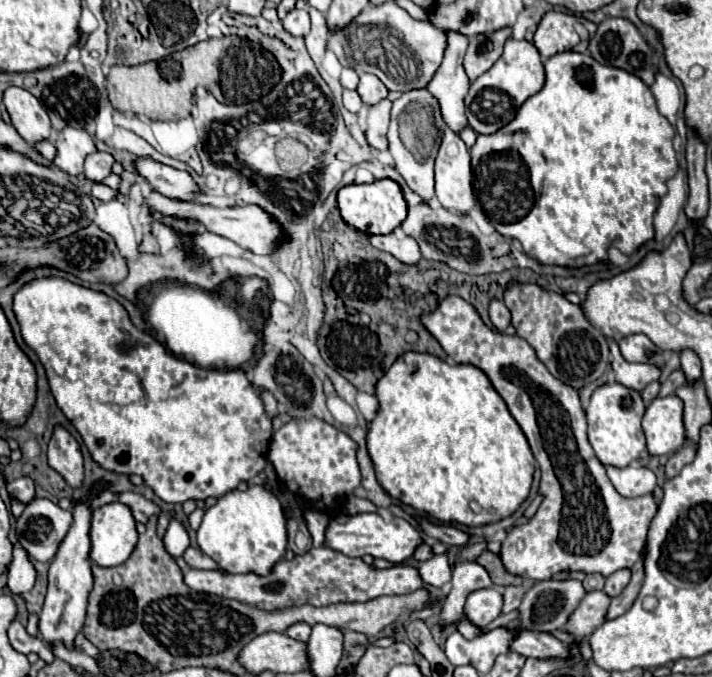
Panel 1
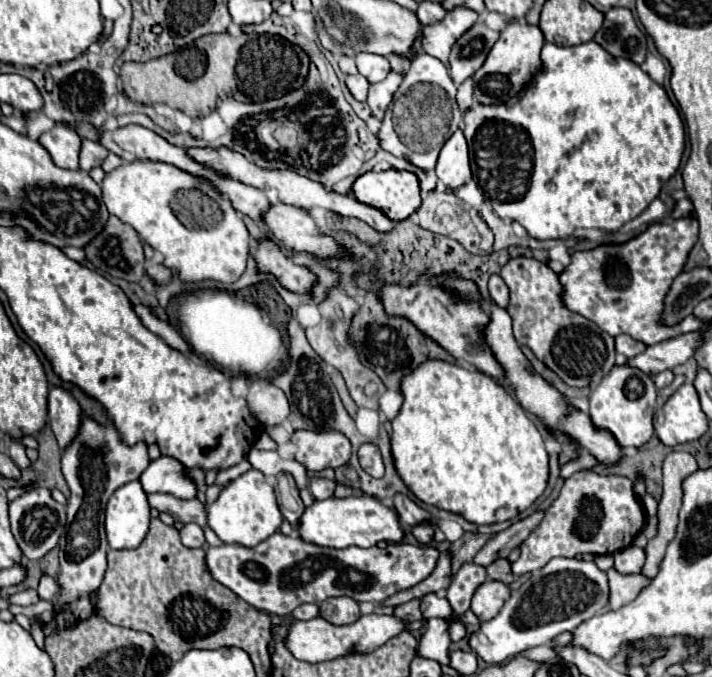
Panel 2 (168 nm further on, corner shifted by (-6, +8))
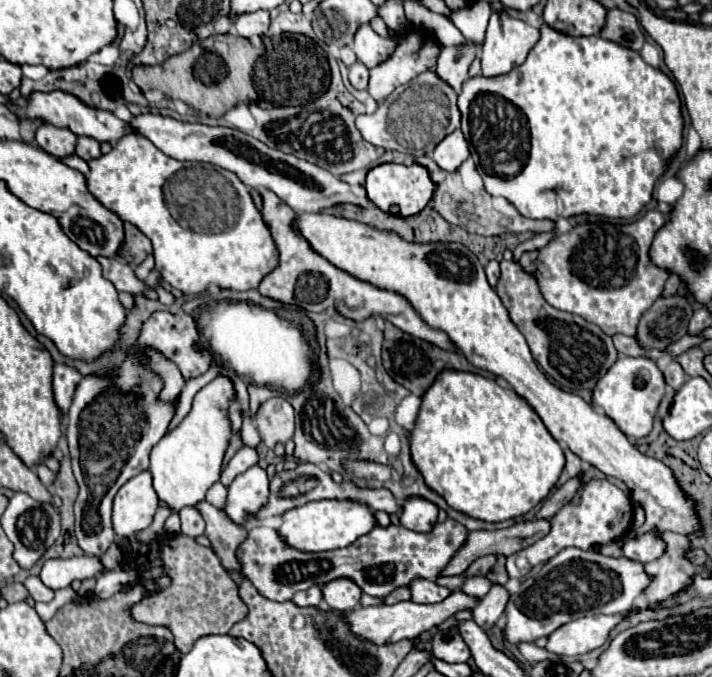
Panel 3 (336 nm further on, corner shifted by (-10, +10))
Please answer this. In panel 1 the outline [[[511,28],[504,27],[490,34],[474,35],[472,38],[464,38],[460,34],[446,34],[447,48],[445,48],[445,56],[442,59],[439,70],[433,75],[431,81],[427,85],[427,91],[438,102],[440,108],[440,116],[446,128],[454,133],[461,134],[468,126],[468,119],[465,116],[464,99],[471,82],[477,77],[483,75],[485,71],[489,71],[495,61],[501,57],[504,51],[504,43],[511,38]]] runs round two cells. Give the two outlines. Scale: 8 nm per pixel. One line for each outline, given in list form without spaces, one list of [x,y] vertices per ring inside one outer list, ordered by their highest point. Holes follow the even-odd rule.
[[[504,27],[490,34],[474,35],[468,38],[469,44],[463,59],[463,68],[470,82],[489,71],[504,51],[504,43],[511,38],[511,28]]]
[[[446,34],[447,48],[439,70],[427,85],[427,91],[438,102],[440,116],[446,128],[461,134],[468,126],[464,99],[471,82],[463,68],[463,59],[469,44],[468,38],[460,34]]]

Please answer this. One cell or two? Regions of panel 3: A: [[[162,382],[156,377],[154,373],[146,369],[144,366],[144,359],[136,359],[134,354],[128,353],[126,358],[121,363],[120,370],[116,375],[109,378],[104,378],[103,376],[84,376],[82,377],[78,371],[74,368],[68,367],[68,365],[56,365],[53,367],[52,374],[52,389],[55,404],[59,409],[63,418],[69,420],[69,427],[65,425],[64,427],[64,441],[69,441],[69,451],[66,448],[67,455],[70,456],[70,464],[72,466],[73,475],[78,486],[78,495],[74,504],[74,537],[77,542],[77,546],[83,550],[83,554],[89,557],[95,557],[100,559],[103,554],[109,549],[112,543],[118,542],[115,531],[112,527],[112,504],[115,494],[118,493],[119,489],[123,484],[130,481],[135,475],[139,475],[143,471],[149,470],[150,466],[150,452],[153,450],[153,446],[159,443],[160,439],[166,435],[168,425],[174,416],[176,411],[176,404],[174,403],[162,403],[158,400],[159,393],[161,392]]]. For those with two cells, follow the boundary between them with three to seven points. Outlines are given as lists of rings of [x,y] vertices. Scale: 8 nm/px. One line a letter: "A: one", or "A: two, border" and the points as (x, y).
A: two, border (82, 377), (74, 389), (71, 404), (65, 417)

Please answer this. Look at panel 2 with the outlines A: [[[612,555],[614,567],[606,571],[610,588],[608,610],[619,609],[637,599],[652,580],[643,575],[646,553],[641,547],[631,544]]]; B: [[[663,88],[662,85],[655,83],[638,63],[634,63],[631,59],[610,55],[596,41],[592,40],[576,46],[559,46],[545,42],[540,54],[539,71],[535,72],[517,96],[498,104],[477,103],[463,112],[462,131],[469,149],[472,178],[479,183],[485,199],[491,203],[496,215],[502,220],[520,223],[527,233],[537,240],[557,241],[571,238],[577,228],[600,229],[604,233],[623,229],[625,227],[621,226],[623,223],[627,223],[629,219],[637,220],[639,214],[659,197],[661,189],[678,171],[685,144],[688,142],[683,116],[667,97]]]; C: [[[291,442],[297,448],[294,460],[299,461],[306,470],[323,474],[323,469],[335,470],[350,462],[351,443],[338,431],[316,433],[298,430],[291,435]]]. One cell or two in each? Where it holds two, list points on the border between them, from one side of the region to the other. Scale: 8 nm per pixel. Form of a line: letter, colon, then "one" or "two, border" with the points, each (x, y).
A: two, border (613, 568), (623, 573), (641, 572)
B: one
C: one

